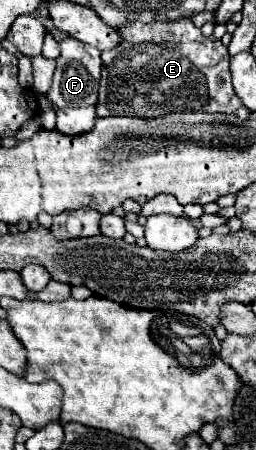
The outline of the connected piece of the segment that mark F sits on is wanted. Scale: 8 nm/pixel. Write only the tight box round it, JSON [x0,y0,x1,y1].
[47,37,101,109]

